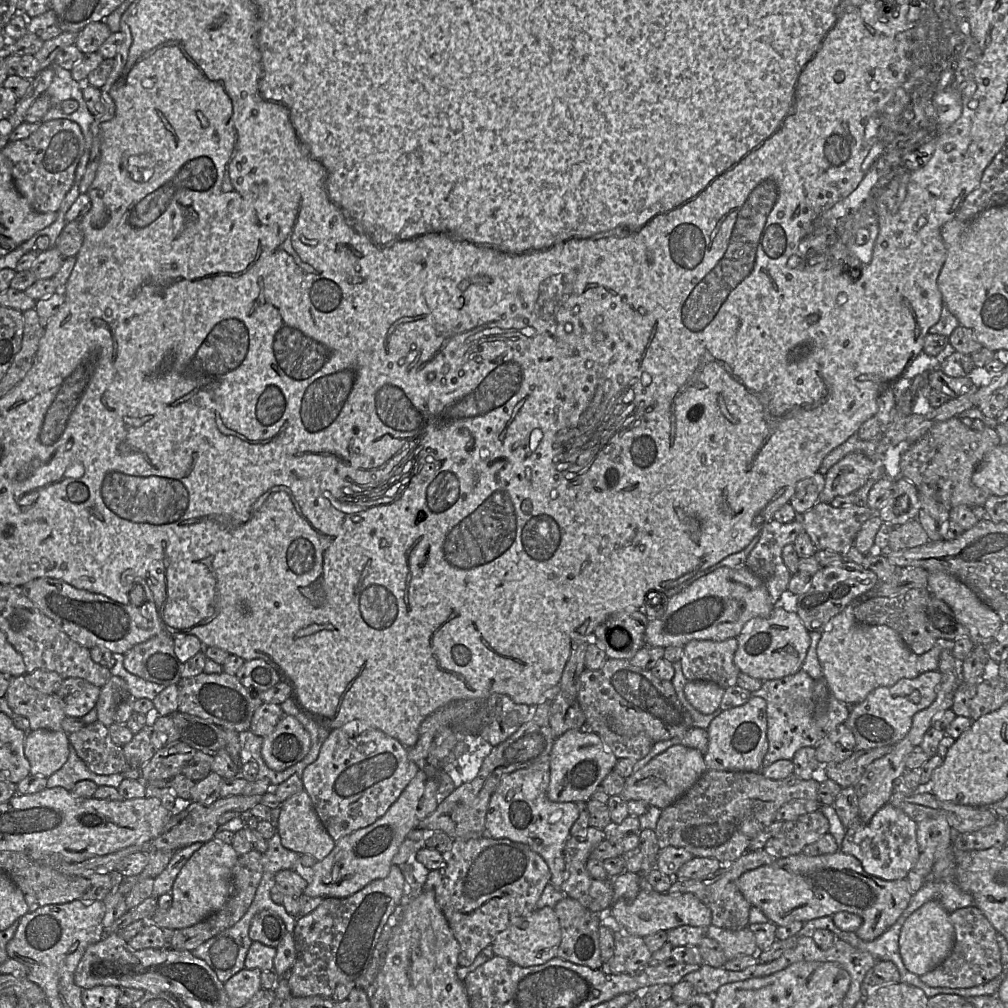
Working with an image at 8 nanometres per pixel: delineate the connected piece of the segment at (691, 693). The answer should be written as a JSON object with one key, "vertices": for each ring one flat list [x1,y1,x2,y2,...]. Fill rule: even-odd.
{"vertices":[[688,681,684,694,688,702,702,714,711,714,719,708,725,689,710,681]]}

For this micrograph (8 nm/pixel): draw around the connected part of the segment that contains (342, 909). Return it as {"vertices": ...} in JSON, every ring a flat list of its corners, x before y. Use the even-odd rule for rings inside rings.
{"vertices":[[391,865,389,874,384,879,377,879,356,893,344,897,326,897,307,915,299,916,293,931,296,944,296,958,289,971,288,985,294,997,320,996,331,998,340,984,355,981,363,975,373,958,374,949,389,916,398,905,404,902,406,882,398,865]]}

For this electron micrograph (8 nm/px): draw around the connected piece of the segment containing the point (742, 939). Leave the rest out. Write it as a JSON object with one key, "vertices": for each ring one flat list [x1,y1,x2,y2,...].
{"vertices":[[711,924,706,935,720,944,728,960,755,955,758,952,754,933,748,926,739,930,729,930]]}

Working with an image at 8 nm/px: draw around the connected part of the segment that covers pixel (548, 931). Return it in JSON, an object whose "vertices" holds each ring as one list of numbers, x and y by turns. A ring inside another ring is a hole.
{"vertices":[[543,907,515,919,492,943,493,954,509,959,520,967,537,966,556,957,561,942,561,930,553,908]]}

